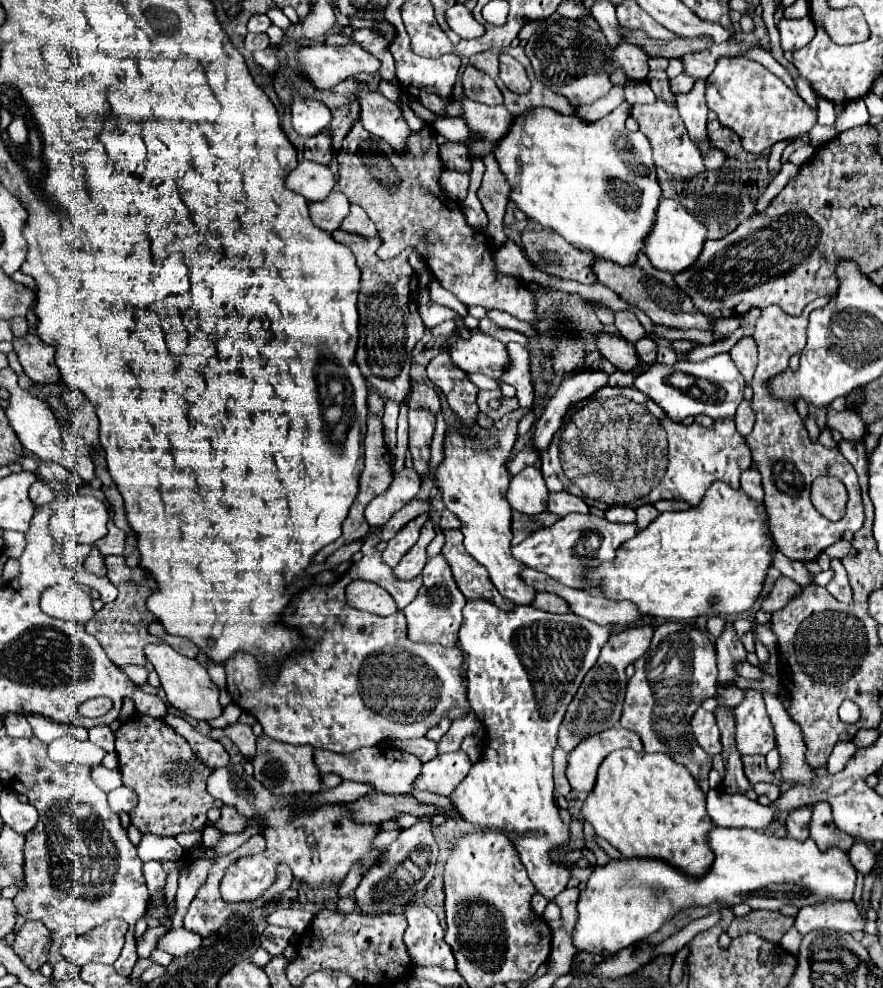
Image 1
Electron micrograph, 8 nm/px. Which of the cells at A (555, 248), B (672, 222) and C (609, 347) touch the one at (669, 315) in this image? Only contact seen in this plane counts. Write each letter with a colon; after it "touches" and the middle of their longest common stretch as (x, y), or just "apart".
A: touches (593, 271)
B: touches (656, 266)
C: apart

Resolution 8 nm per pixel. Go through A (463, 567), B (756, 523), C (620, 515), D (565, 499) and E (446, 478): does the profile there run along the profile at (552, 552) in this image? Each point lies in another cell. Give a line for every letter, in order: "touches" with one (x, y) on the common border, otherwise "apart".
A: apart
B: touches (609, 560)
C: touches (618, 522)
D: touches (574, 512)
E: touches (516, 558)

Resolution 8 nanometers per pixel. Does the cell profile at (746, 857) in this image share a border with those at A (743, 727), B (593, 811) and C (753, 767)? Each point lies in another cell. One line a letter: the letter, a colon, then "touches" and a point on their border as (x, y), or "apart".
A: apart
B: touches (677, 867)
C: apart

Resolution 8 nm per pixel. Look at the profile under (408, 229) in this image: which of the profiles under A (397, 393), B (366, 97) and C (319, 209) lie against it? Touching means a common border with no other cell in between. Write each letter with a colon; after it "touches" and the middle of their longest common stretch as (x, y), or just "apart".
A: touches (388, 258)
B: touches (384, 140)
C: touches (343, 194)

